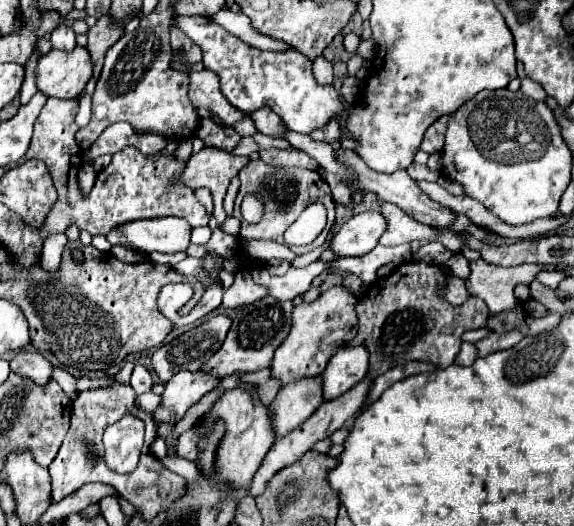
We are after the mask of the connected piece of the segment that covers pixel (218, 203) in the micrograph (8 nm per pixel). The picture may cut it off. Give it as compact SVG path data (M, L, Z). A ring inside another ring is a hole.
M202 149L186 161L186 167L180 175L180 181L190 189L208 187L214 195L214 217L218 225L224 221L222 199L226 195L228 183L238 171L248 163L248 157L238 157L220 149Z

